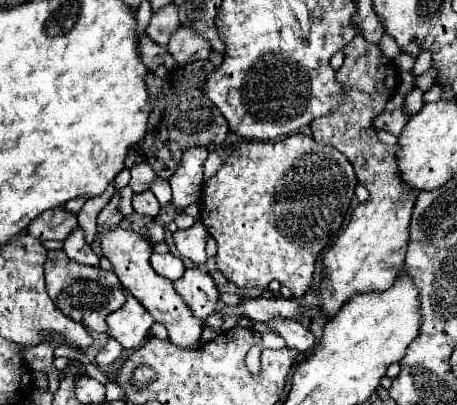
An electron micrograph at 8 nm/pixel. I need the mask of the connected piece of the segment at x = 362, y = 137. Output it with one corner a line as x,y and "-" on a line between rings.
355,36
343,50
345,62
337,70
337,82
343,88
343,102
327,116
313,120
311,136
321,144
331,144
349,158
357,180
371,194
367,204
361,204
351,216
349,226
323,254
323,284
317,288
321,300
319,310
325,318
333,318
339,308
355,294
383,292
393,286
397,270
405,260
405,244
409,242
409,222
417,192
405,190
397,174
397,144
383,144
371,128
373,116
381,114
387,100
397,88
395,64
385,58
377,44
365,44

